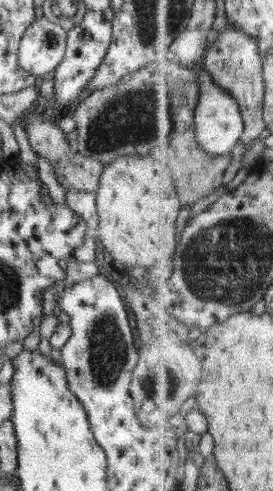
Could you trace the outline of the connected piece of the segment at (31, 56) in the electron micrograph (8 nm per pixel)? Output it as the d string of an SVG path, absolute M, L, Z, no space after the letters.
M48 18L34 20L24 32L18 50L19 66L37 76L53 72L67 48L67 29Z

